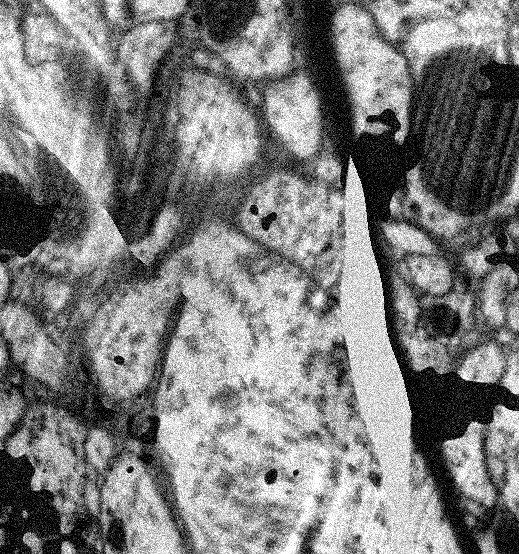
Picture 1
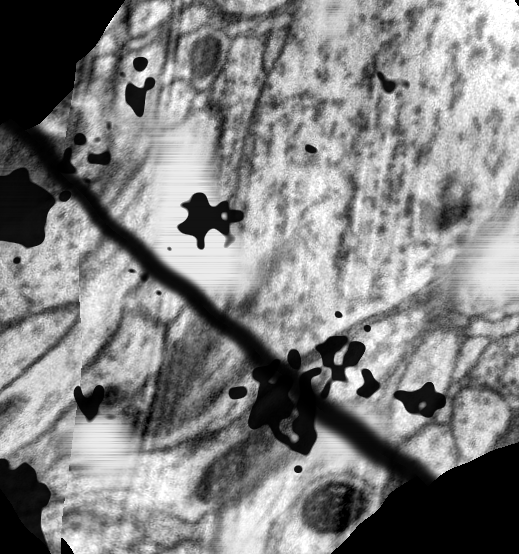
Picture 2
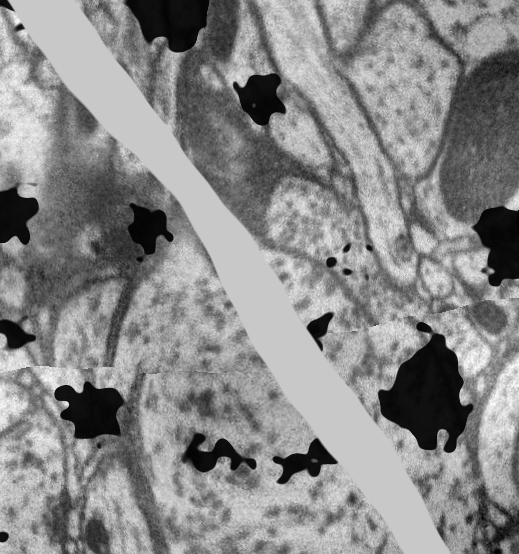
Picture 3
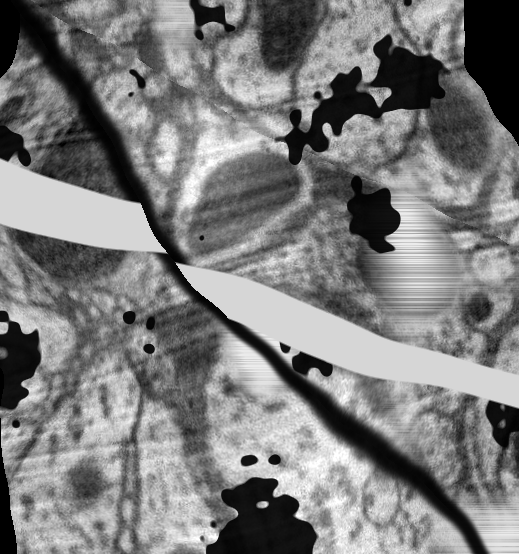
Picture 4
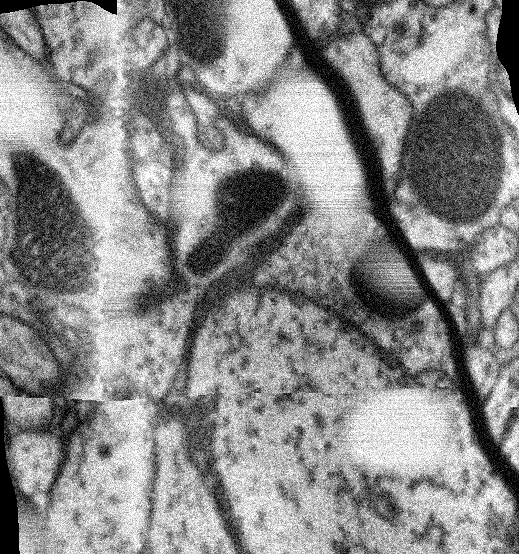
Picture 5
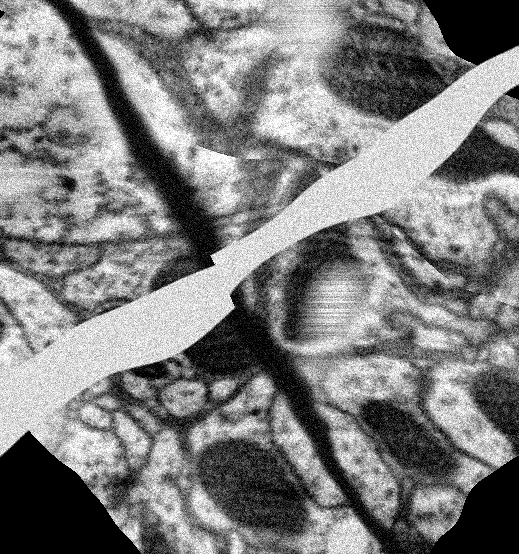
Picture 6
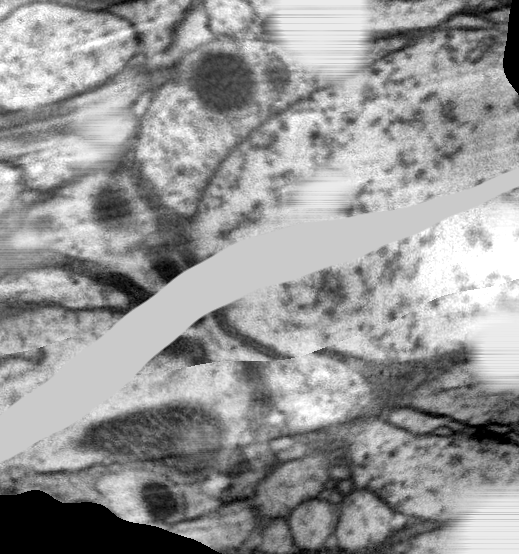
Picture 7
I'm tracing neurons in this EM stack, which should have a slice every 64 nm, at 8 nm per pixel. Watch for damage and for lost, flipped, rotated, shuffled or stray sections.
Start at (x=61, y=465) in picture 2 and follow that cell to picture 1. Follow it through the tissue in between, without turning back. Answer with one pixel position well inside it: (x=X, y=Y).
(x=158, y=0)

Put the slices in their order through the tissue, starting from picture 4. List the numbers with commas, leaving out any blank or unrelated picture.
4, 6, 5, 7, 1, 3, 2

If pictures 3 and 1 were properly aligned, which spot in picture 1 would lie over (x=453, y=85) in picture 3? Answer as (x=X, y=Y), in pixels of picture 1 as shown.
(x=408, y=80)

